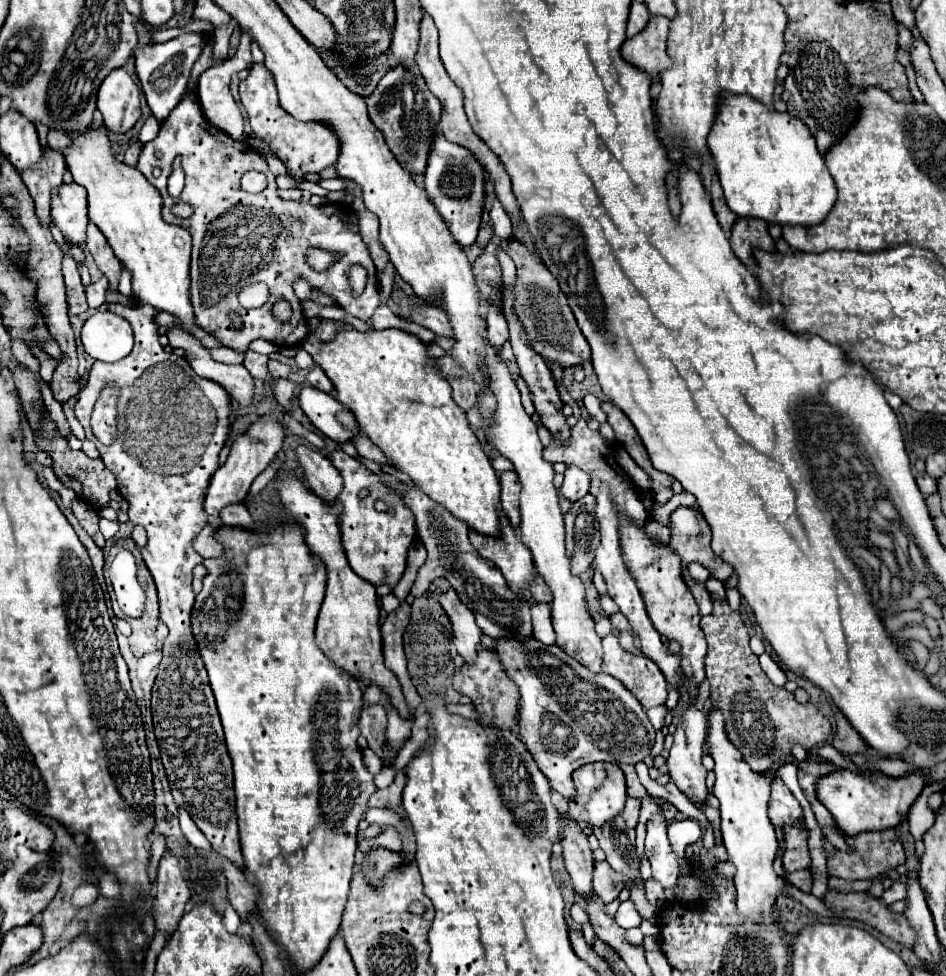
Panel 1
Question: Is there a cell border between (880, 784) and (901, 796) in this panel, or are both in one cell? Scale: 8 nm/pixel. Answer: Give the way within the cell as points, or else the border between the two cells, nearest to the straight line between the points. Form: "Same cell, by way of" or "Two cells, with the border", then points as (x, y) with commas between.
Same cell, by way of (891, 789)

